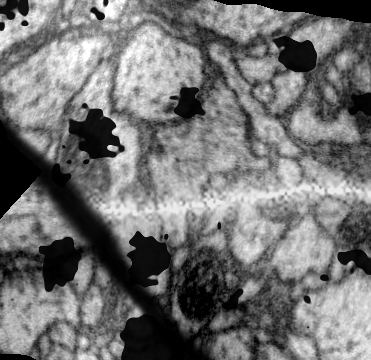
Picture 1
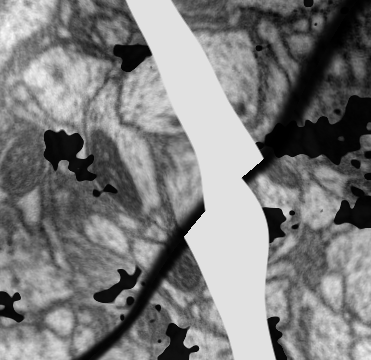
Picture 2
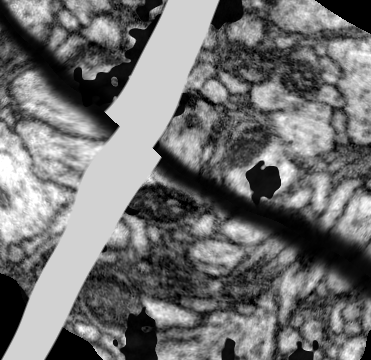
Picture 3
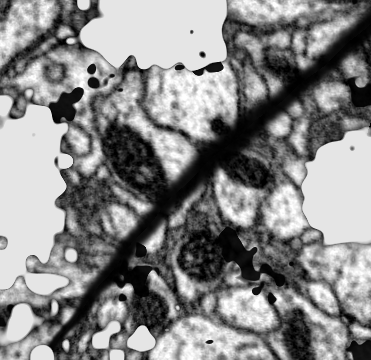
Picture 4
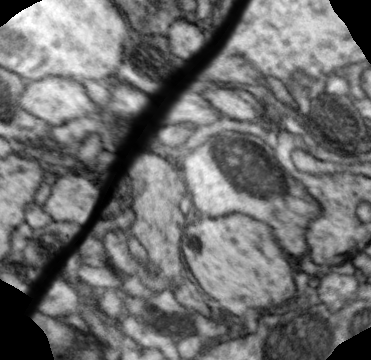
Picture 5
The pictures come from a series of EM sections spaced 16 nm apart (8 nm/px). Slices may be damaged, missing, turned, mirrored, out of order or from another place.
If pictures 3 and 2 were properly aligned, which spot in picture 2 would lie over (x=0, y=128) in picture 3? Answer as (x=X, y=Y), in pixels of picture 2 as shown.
(x=106, y=66)

